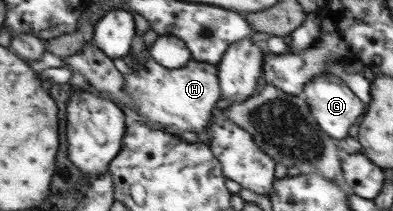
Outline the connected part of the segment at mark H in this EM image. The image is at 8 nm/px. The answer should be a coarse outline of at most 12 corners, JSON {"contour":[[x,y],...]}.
{"contour":[[115,63],[152,128],[197,133],[223,98],[217,65]]}

